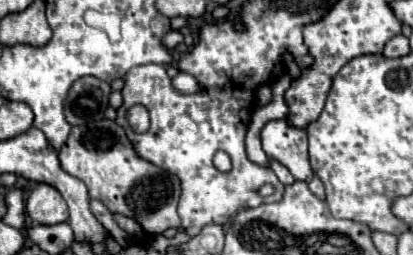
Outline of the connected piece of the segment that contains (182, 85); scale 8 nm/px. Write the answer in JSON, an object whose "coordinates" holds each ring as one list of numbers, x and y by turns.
{"coordinates":[[178,72,178,74,172,78,172,84,174,84,174,88,176,88,178,92,182,92,182,94,194,94,194,92,200,90,198,80,196,80,194,76,190,76,190,74,184,74,184,72]]}

